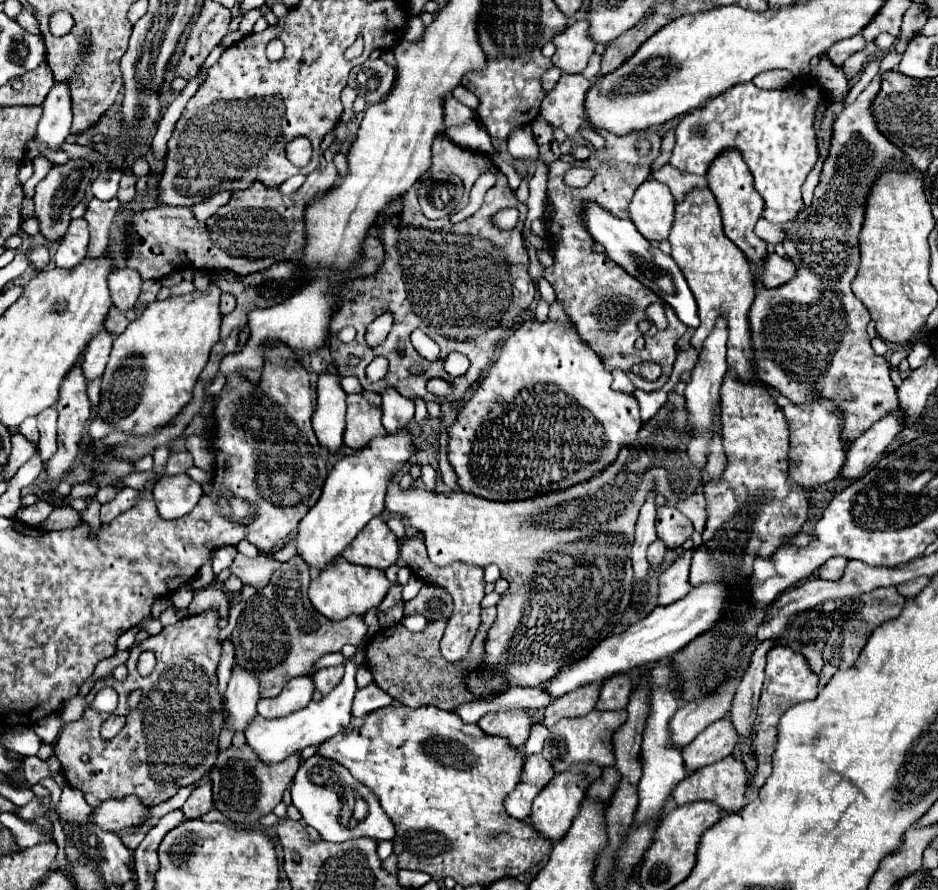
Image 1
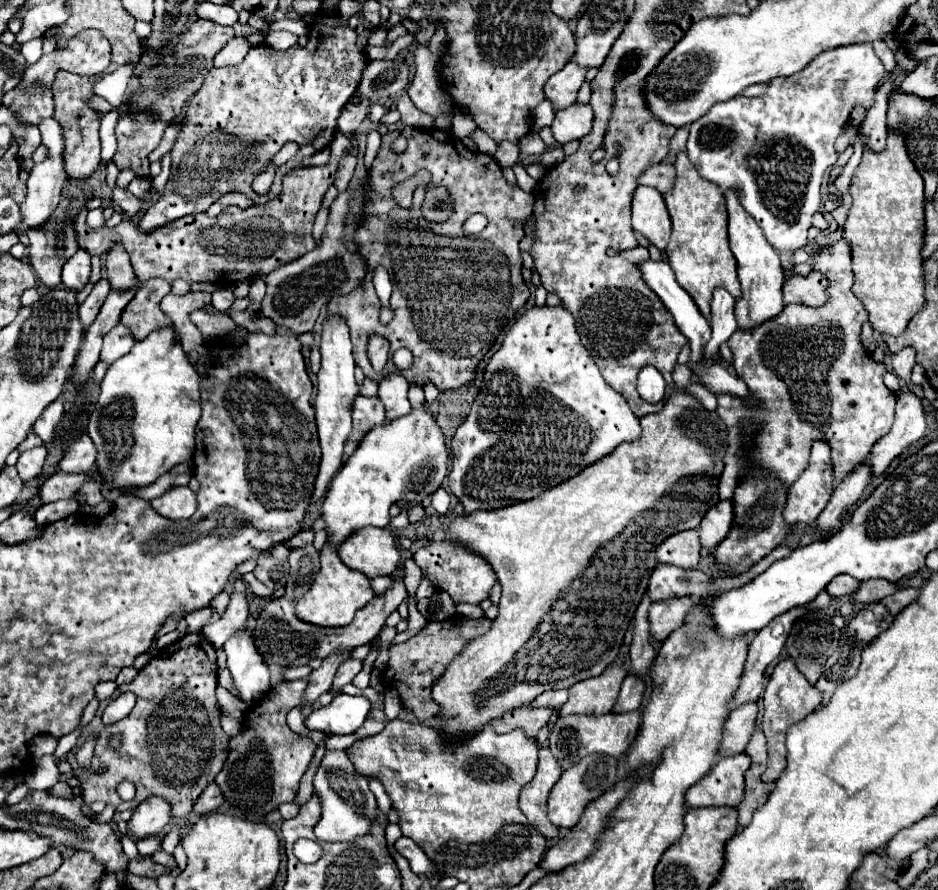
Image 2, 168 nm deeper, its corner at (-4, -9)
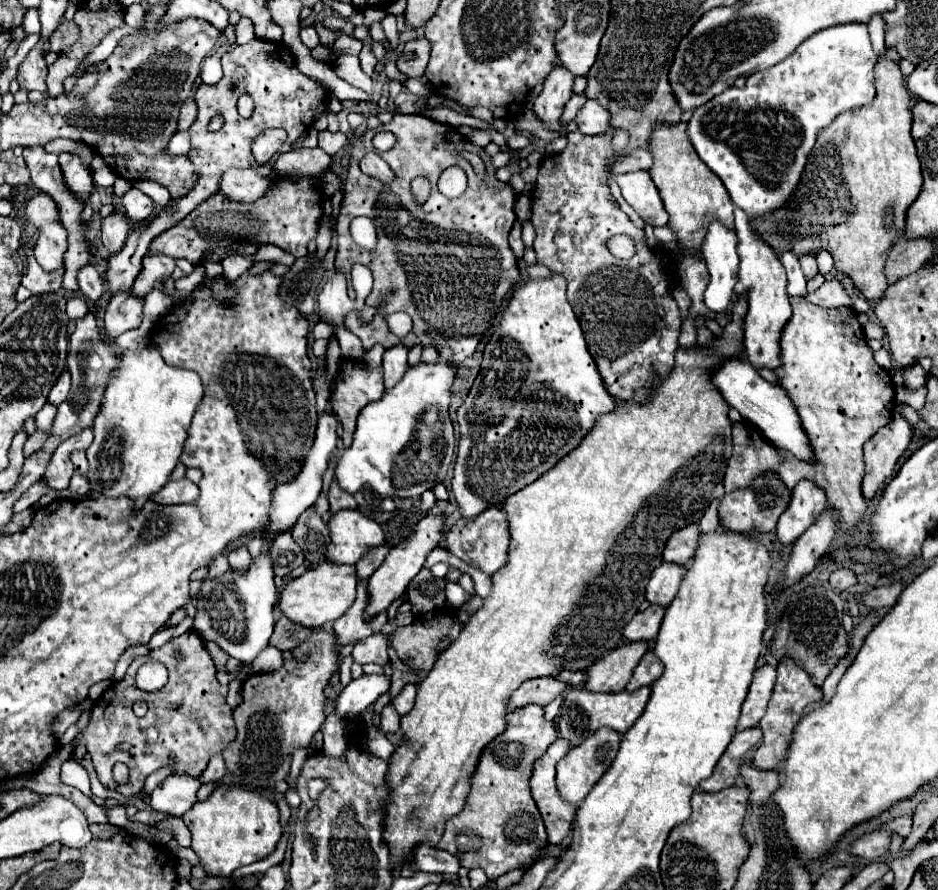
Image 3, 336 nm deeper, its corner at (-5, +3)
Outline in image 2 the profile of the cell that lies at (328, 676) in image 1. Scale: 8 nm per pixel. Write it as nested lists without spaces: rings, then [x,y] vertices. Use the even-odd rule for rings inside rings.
[[[346,660],[344,664],[340,664],[340,668],[336,670],[336,676],[334,676],[334,684],[332,688],[334,690],[342,690],[346,684],[350,684],[354,680],[354,676],[362,670],[362,662],[360,660]]]

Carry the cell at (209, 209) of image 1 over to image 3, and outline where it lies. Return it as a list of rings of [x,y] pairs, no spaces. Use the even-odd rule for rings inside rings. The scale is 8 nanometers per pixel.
[[[227,170],[223,172],[219,190],[231,200],[253,202],[269,190],[269,180],[273,178],[255,174],[251,170]]]

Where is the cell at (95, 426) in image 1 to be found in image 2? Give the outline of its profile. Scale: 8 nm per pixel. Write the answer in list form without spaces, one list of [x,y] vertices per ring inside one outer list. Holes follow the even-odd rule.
[[[84,434],[68,446],[68,452],[60,462],[60,468],[64,472],[86,472],[92,470],[94,464],[96,464],[96,446],[92,444],[92,438]]]

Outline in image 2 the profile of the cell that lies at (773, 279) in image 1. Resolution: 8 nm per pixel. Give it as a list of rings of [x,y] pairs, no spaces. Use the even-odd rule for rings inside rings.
[[[810,272],[808,276],[792,274],[792,280],[784,282],[784,304],[808,304],[808,306],[820,306],[826,302],[826,286],[828,280],[820,272]]]

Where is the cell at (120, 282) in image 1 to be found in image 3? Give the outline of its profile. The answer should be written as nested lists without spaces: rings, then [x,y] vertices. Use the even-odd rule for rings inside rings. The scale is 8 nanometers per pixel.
[[[117,208],[113,210],[113,214],[109,214],[107,218],[103,218],[103,224],[101,224],[101,240],[103,240],[103,246],[109,250],[109,252],[119,252],[129,236],[129,220],[123,212],[119,212]]]

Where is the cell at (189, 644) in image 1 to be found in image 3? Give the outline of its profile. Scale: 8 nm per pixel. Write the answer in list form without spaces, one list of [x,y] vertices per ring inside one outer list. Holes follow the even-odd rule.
[[[189,630],[165,646],[151,650],[147,656],[133,660],[129,670],[139,670],[147,660],[159,660],[169,670],[169,682],[159,692],[139,692],[135,688],[135,676],[127,674],[121,682],[115,682],[111,688],[103,692],[103,696],[95,702],[91,710],[91,720],[87,730],[75,744],[87,744],[87,752],[91,754],[95,772],[103,786],[109,790],[117,790],[125,798],[133,798],[145,784],[145,778],[169,764],[169,754],[175,754],[175,772],[199,776],[209,758],[221,754],[227,744],[235,738],[235,722],[233,710],[227,706],[227,686],[219,684],[215,678],[215,664],[207,654],[203,640],[197,632]],[[175,650],[181,650],[183,658],[175,658]],[[145,700],[149,710],[143,718],[133,714],[133,702]],[[121,744],[129,744],[129,750],[119,748]],[[123,762],[129,768],[129,782],[115,784],[113,780],[113,764]]]

